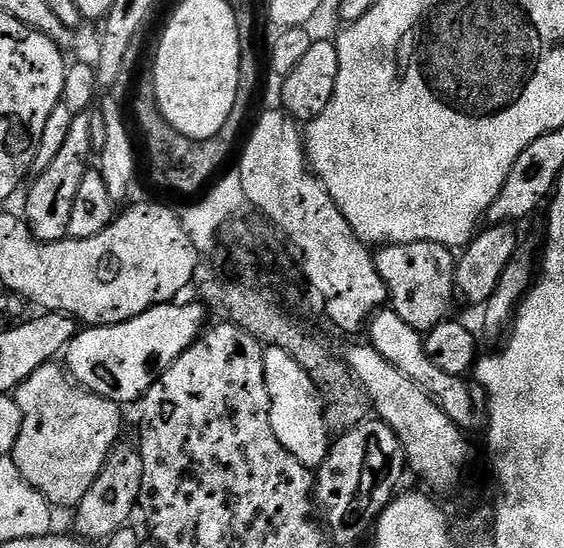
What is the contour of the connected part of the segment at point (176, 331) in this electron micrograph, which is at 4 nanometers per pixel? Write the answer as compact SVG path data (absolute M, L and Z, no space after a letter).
M203 304L155 305L142 315L117 325L84 327L66 346L67 372L77 385L117 403L139 402L148 389L205 332Z

